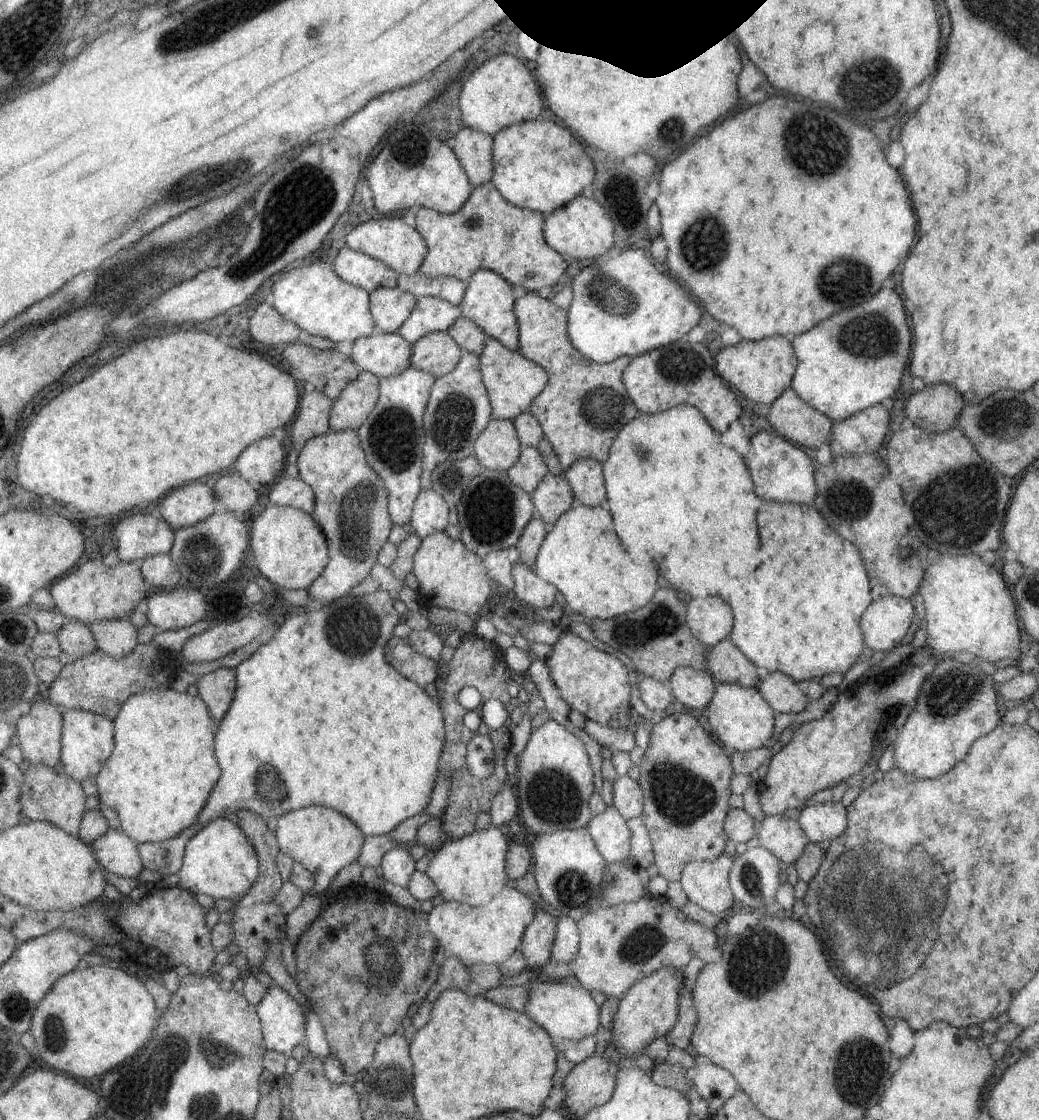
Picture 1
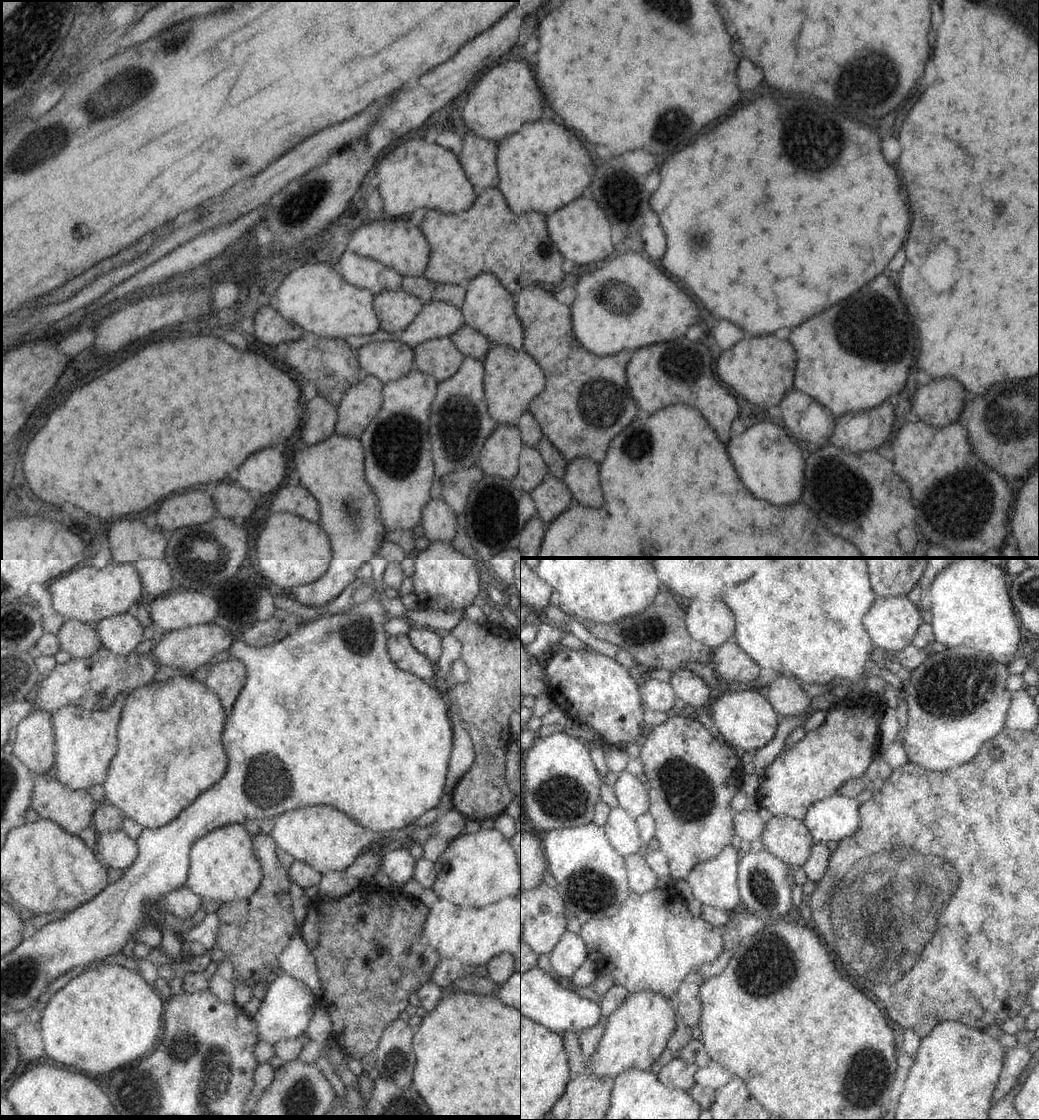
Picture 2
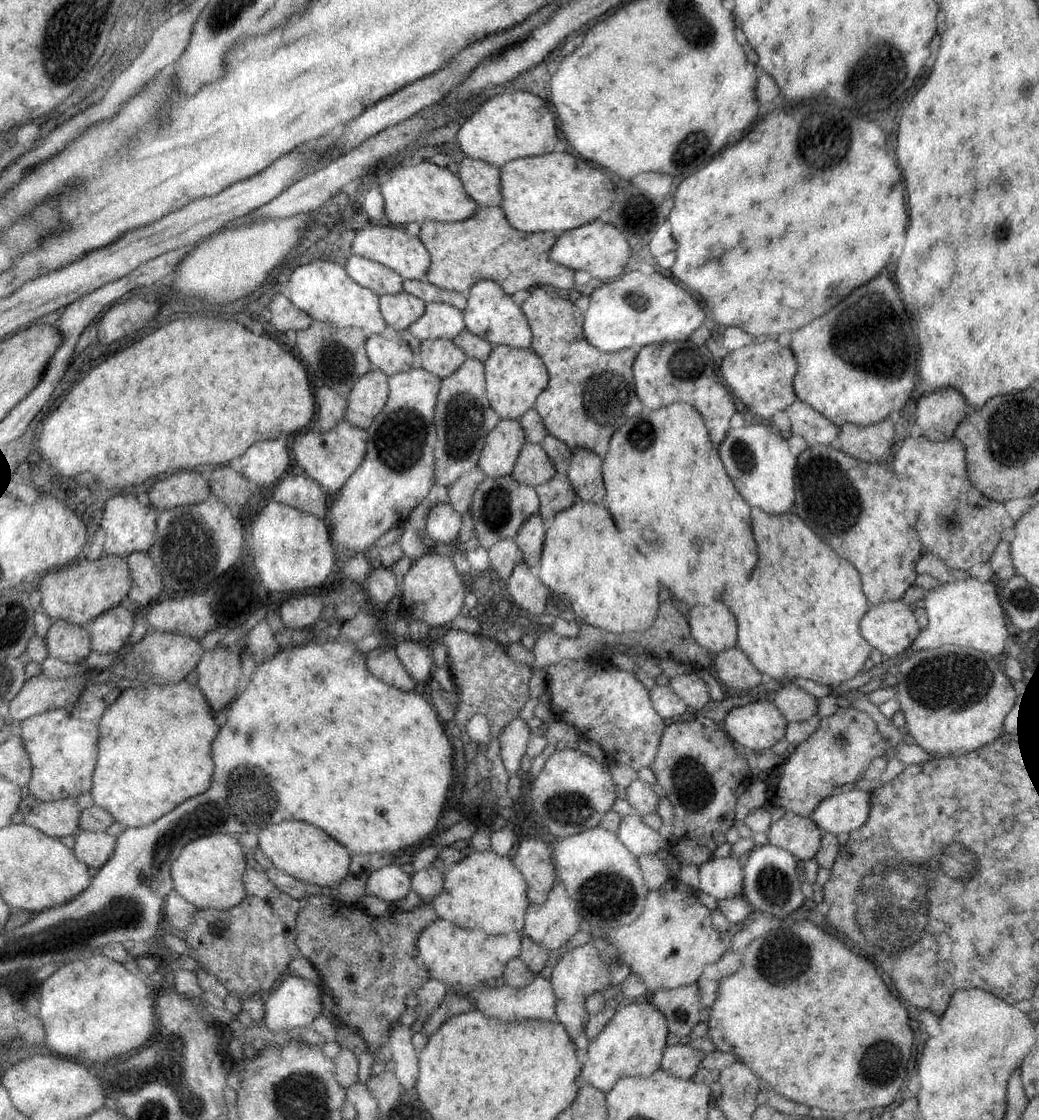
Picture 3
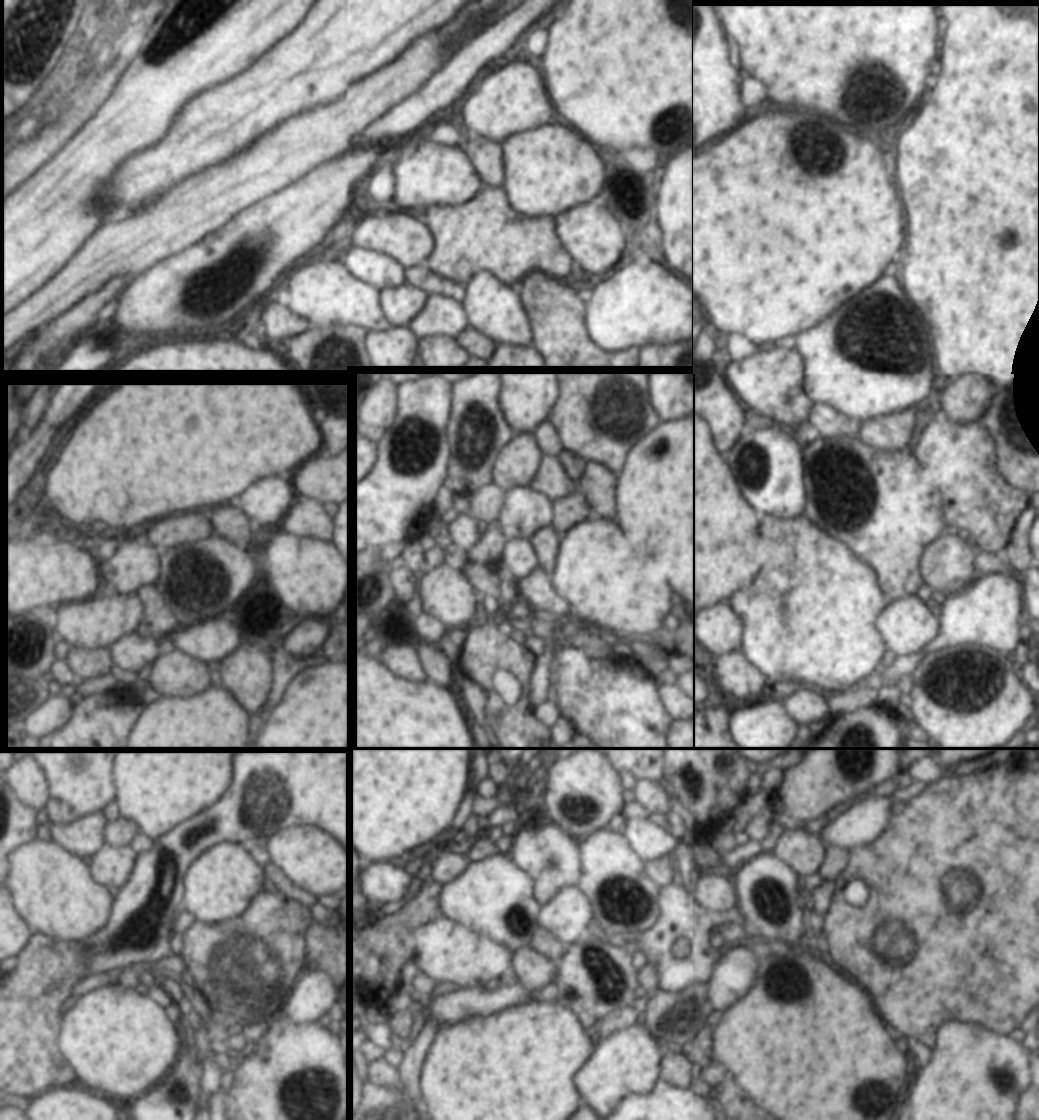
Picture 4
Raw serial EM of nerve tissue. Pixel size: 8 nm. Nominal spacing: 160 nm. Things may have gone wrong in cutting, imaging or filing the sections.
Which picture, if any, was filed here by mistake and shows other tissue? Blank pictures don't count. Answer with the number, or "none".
none

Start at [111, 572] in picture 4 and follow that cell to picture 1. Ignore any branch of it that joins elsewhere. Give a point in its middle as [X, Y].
[140, 536]

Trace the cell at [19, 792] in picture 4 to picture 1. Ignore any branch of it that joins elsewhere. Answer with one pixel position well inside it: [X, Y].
[39, 730]

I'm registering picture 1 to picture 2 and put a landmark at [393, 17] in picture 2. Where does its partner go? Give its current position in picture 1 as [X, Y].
[391, 16]

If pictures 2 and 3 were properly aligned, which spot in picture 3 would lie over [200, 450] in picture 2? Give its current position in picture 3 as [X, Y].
[209, 424]

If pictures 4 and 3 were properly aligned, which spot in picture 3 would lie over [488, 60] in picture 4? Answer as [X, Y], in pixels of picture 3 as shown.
[491, 94]

